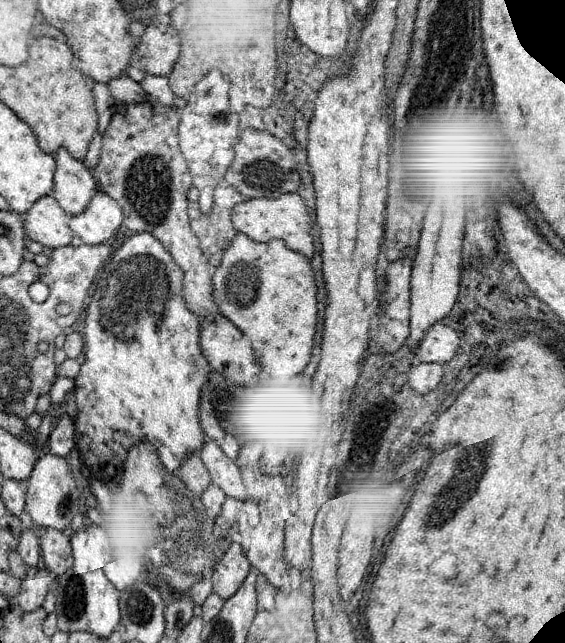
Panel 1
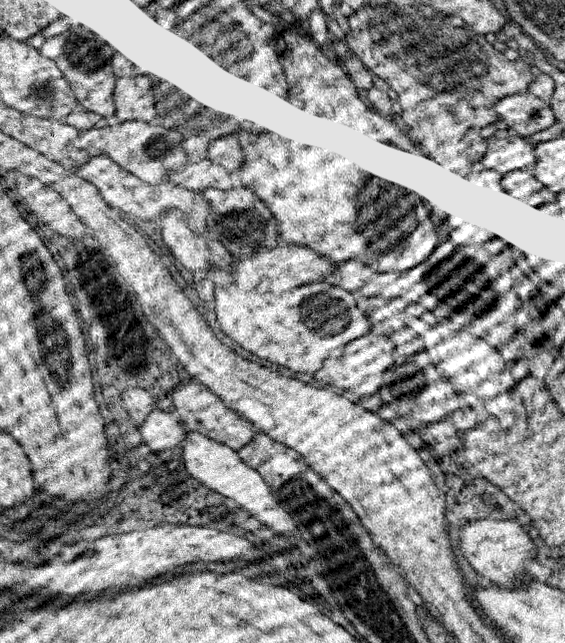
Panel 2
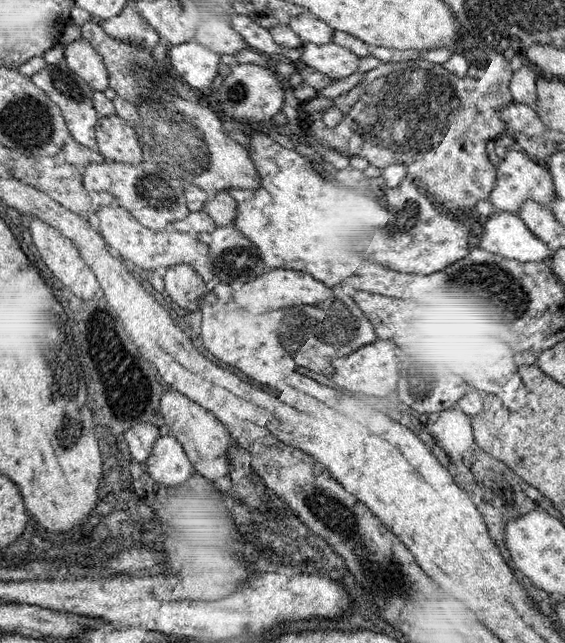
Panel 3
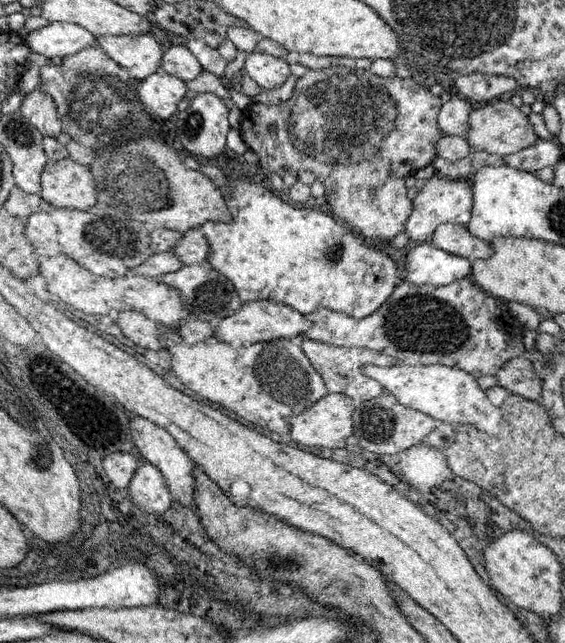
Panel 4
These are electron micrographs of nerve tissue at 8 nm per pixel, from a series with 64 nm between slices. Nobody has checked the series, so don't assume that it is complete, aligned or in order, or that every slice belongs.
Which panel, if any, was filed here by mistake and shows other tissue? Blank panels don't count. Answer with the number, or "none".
none

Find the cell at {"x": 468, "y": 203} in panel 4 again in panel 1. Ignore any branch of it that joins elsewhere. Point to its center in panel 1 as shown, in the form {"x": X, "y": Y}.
{"x": 46, "y": 221}

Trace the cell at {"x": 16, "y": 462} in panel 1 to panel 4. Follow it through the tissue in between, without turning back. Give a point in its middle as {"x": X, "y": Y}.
{"x": 267, "y": 72}

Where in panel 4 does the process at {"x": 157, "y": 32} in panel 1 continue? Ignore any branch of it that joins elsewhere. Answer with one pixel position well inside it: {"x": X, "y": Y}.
{"x": 518, "y": 374}

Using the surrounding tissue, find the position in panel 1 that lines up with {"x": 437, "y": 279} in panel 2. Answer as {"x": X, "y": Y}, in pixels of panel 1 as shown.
{"x": 156, "y": 208}

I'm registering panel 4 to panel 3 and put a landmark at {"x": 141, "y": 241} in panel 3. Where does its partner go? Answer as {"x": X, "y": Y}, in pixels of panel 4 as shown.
{"x": 82, "y": 286}

